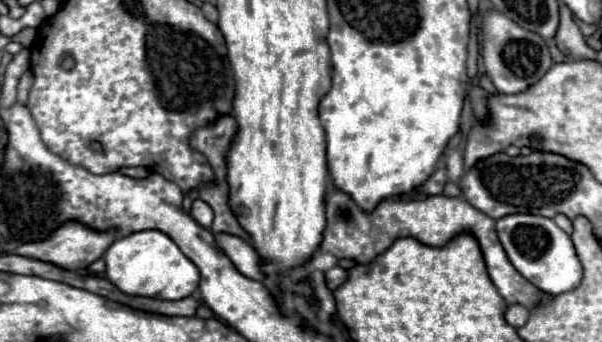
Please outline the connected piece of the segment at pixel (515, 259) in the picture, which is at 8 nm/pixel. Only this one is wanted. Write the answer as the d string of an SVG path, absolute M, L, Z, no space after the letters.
M515 213L497 221L497 235L515 269L541 291L559 295L575 289L581 283L583 267L577 257L575 245L571 237L555 225L553 219L531 213Z

